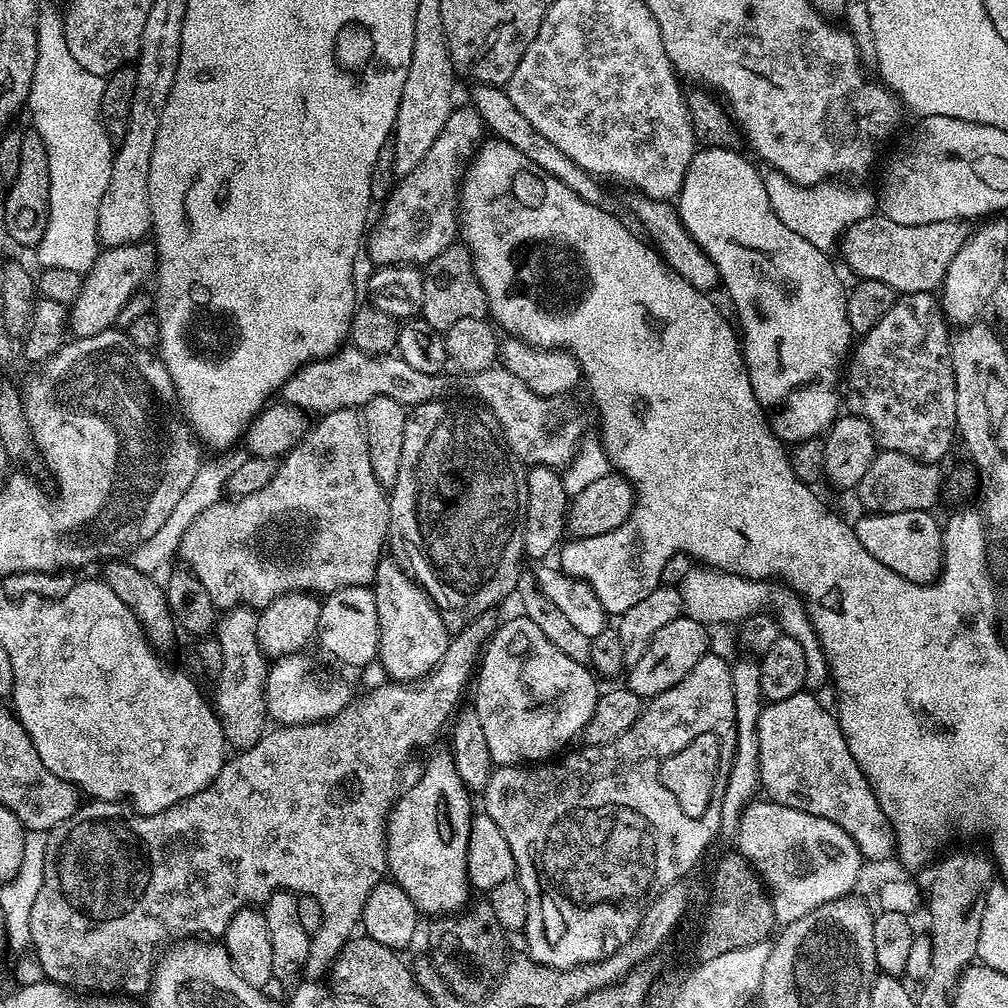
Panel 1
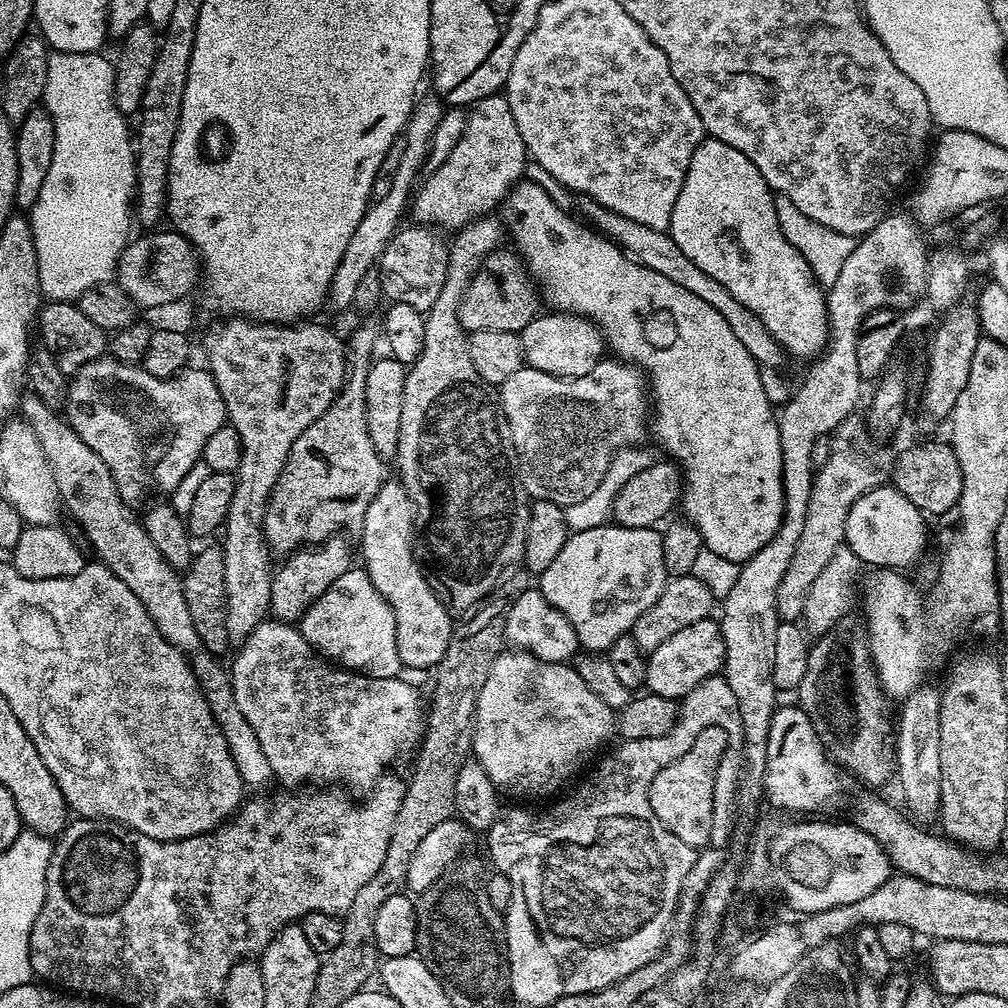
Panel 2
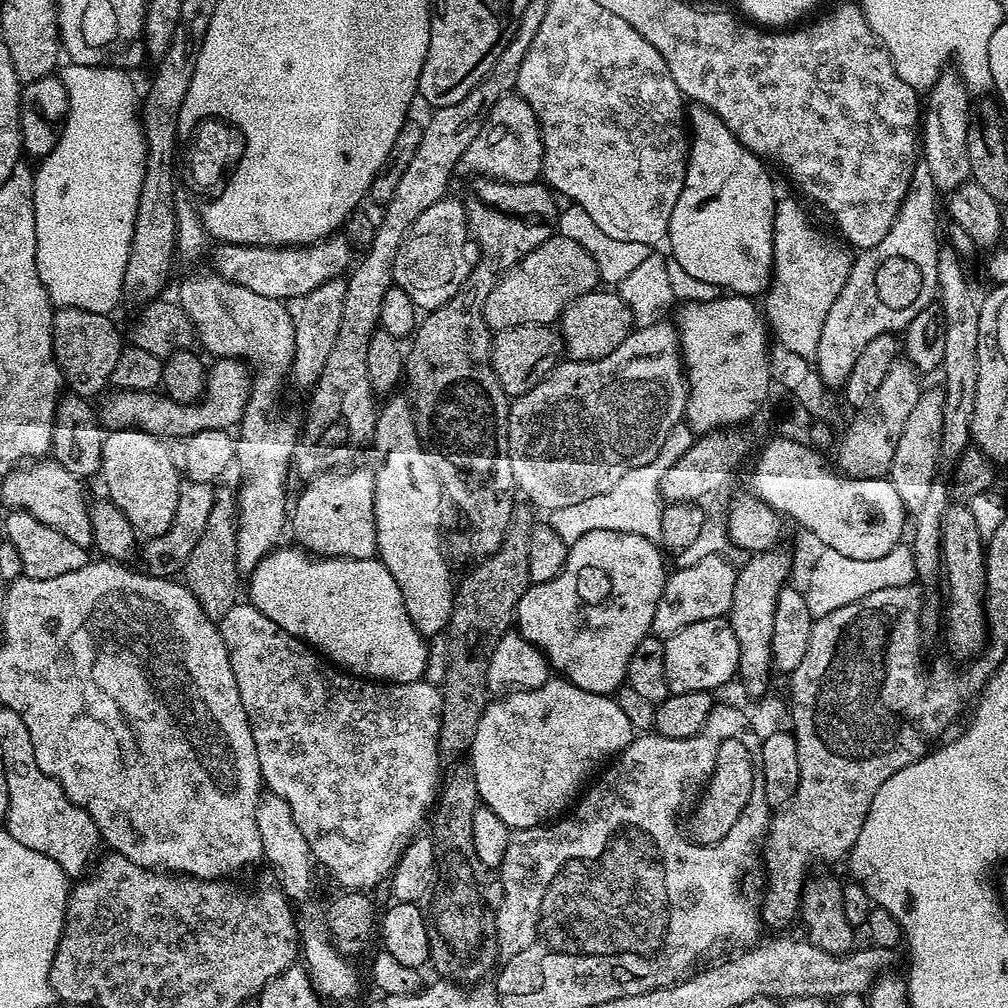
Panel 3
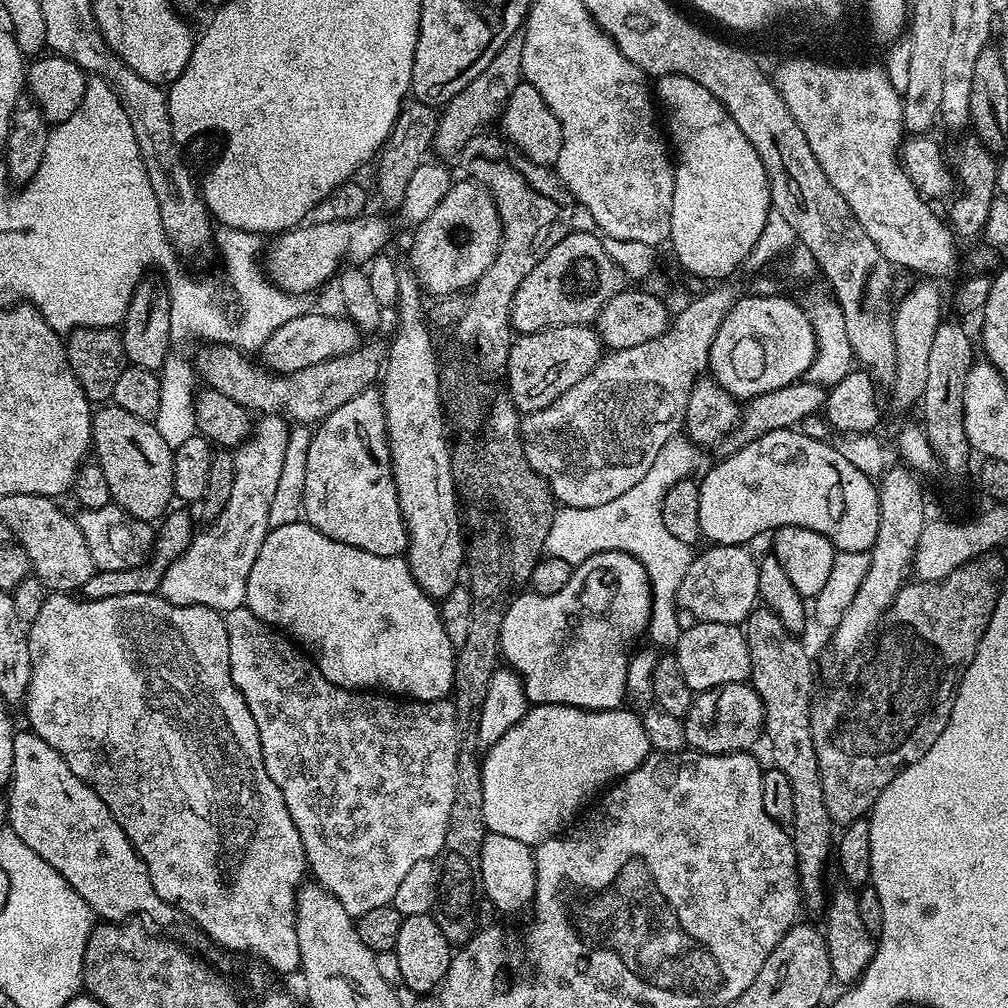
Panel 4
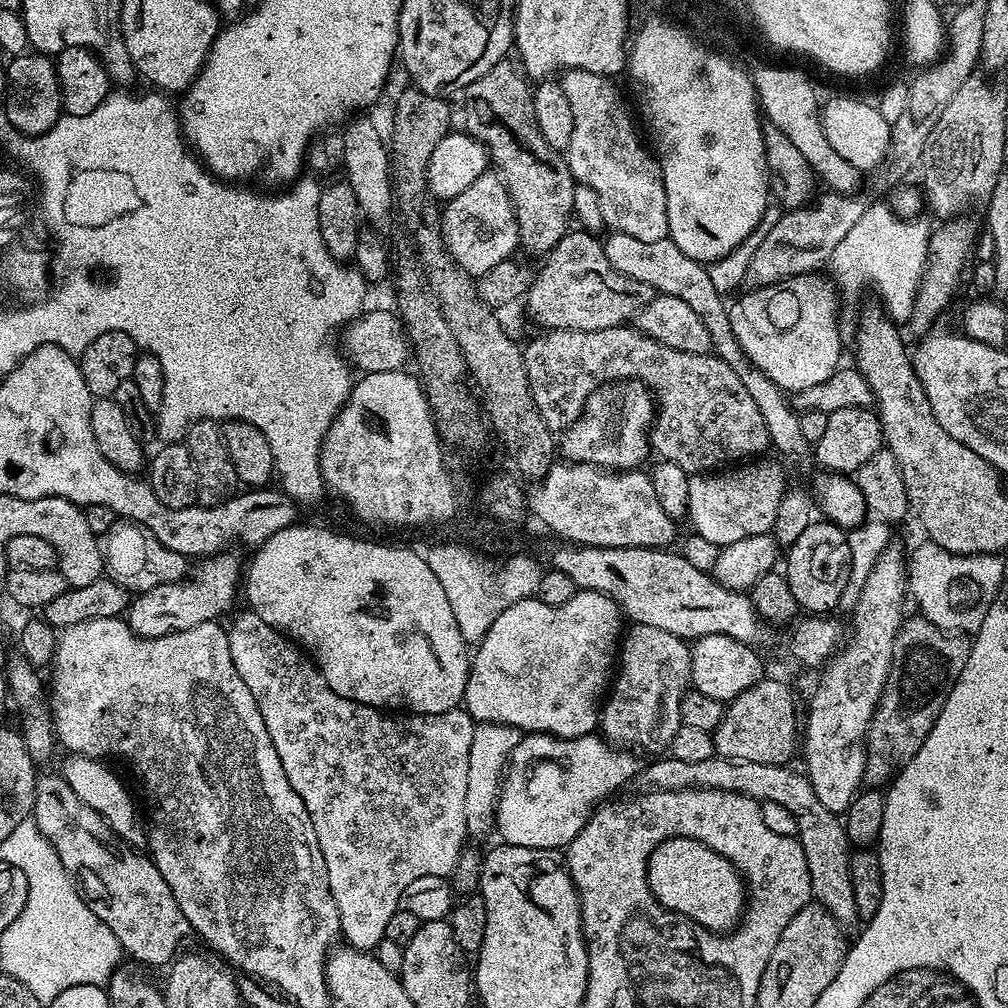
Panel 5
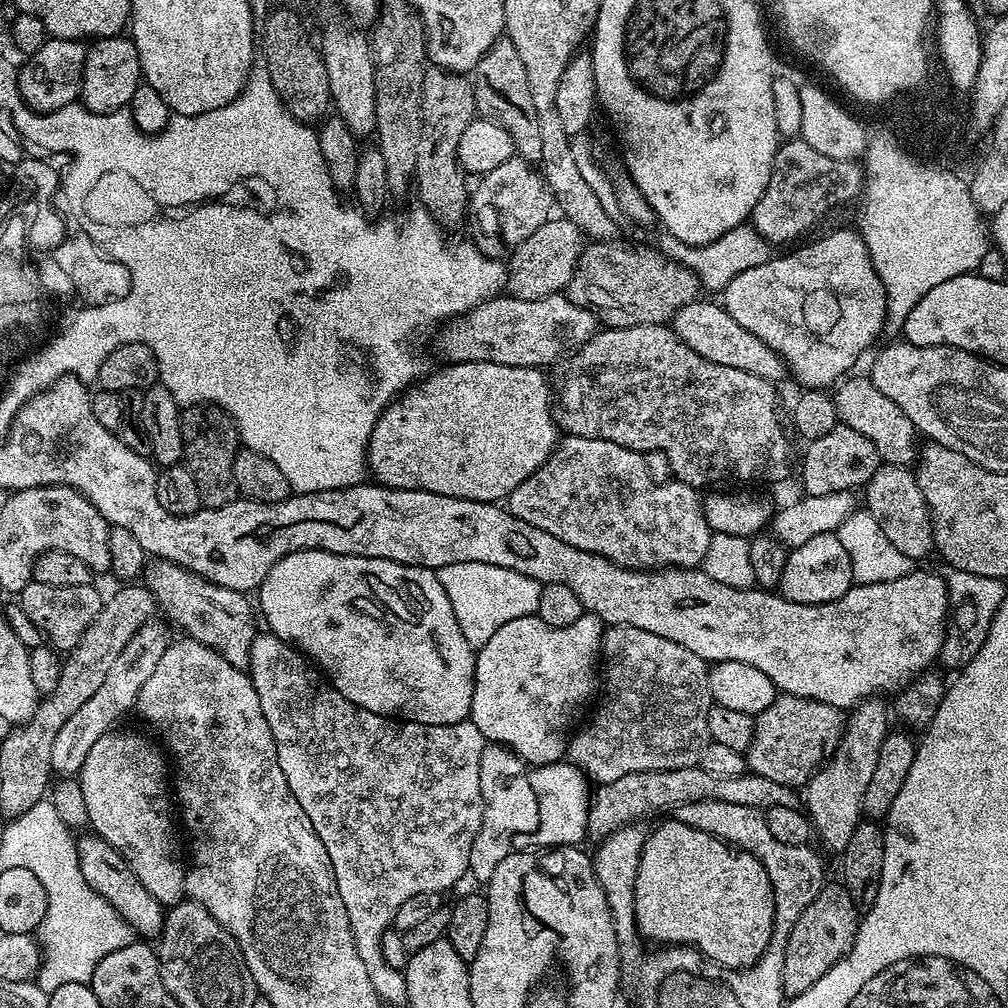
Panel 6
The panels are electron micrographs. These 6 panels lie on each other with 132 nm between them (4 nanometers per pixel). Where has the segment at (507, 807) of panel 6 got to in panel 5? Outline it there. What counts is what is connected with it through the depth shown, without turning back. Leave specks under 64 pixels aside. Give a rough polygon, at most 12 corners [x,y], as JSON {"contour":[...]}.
{"contour":[[476,724],[466,773],[466,830],[496,827],[518,728]]}

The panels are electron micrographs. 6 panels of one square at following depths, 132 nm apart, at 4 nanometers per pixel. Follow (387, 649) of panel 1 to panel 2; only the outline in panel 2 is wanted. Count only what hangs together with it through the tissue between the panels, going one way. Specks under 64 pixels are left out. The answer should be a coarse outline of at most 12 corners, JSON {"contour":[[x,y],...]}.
{"contour":[[385,479],[358,552],[394,610],[401,665],[435,669],[454,620],[416,558],[412,503]]}

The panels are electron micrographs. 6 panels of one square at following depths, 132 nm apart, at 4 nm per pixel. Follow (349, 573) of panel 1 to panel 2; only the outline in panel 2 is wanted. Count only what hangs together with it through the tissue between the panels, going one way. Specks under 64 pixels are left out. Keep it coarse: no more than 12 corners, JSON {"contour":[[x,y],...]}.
{"contour":[[378,328],[346,340],[336,401],[268,500],[273,553],[363,524],[386,479],[366,430]]}

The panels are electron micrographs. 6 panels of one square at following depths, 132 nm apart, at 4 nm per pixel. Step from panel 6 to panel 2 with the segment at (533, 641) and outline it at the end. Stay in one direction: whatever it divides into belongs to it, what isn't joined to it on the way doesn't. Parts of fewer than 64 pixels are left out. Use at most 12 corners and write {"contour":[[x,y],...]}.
{"contour":[[656,528],[572,532],[540,593],[588,654],[666,583]]}

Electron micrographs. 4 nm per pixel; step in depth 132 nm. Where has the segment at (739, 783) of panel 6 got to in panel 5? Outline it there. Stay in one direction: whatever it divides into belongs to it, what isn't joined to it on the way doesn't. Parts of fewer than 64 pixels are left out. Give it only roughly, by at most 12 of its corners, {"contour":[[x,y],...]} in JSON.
{"contour":[[717,755],[660,759],[649,789],[713,788],[794,814],[815,903],[861,927],[844,821],[803,771]]}

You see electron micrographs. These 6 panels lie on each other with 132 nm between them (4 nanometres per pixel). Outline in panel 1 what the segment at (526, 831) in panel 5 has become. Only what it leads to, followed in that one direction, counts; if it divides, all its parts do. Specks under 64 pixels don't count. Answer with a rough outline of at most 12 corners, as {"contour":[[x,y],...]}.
{"contour":[[517,614],[474,707],[493,765],[551,761],[601,689]]}

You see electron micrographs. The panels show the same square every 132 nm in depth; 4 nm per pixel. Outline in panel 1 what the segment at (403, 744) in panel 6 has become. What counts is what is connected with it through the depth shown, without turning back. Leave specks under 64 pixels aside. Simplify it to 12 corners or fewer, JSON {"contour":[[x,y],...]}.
{"contour":[[307,655],[271,661],[264,711],[273,725],[319,724],[354,699]]}

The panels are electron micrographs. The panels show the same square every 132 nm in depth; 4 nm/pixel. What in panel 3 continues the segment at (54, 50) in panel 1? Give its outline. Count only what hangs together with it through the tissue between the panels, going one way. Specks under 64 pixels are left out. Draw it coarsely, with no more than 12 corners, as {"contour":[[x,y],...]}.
{"contour":[[69,63],[36,173],[53,305],[121,300],[146,162],[122,68]]}

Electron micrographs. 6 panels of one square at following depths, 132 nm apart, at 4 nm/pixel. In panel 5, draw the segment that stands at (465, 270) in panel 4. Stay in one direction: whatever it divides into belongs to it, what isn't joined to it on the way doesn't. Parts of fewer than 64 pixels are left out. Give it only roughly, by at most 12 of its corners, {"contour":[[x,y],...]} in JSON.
{"contour":[[495,171],[443,205],[442,248],[473,278],[520,248]]}

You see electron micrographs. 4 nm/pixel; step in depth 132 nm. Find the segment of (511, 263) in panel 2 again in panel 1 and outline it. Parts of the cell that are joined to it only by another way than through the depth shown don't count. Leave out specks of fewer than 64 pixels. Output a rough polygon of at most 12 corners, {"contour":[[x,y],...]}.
{"contour":[[454,242],[423,269],[420,316],[443,334],[483,320],[472,255]]}

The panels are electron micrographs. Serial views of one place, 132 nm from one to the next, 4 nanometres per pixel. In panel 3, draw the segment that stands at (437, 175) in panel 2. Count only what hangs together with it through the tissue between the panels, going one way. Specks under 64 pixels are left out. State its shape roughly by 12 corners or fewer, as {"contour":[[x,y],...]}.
{"contour":[[518,94],[490,110],[458,165],[469,177],[535,184],[540,123]]}

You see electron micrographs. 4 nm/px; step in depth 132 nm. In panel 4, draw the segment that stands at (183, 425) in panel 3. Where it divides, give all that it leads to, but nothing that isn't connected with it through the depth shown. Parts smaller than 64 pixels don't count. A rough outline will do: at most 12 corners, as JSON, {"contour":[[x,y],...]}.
{"contour":[[308,310],[258,349],[264,368],[294,372],[356,349],[351,320]]}

